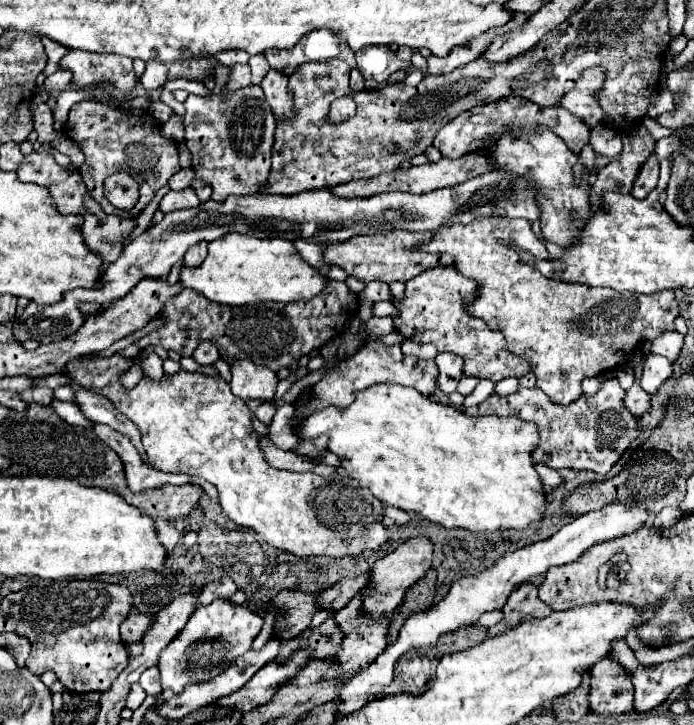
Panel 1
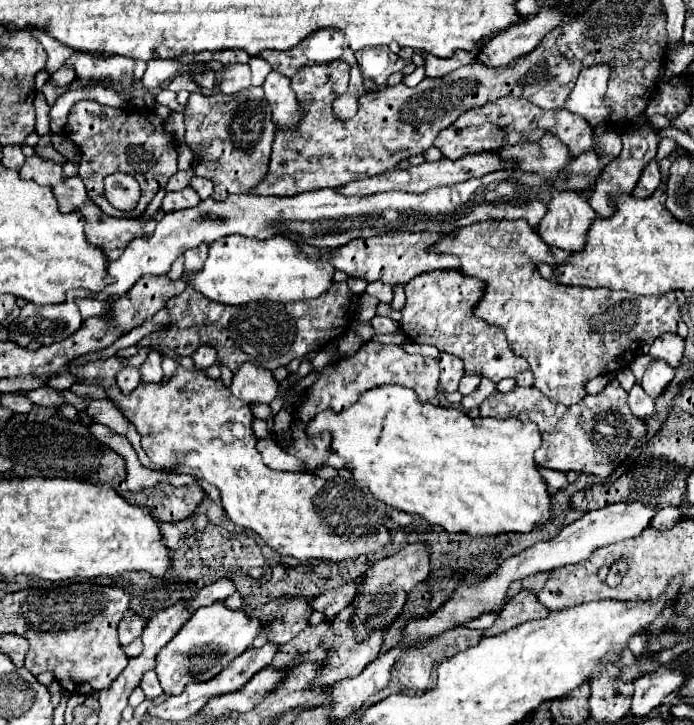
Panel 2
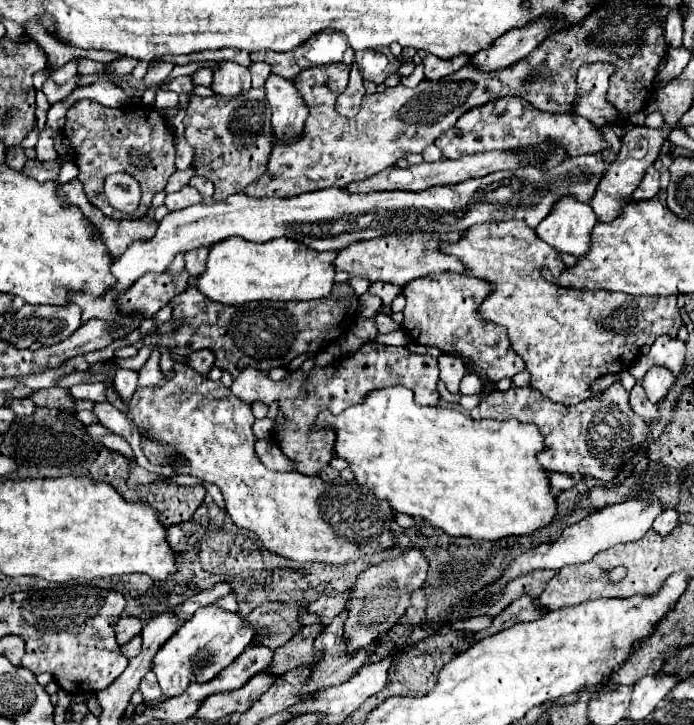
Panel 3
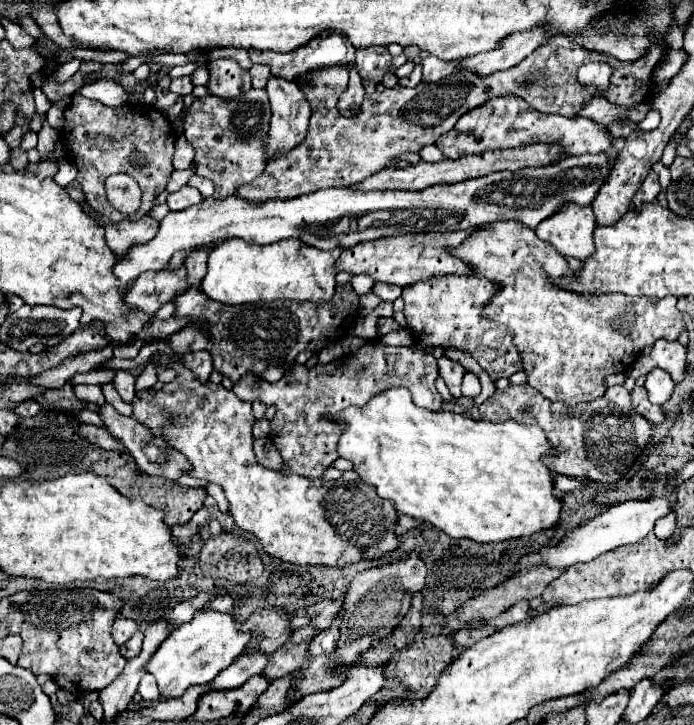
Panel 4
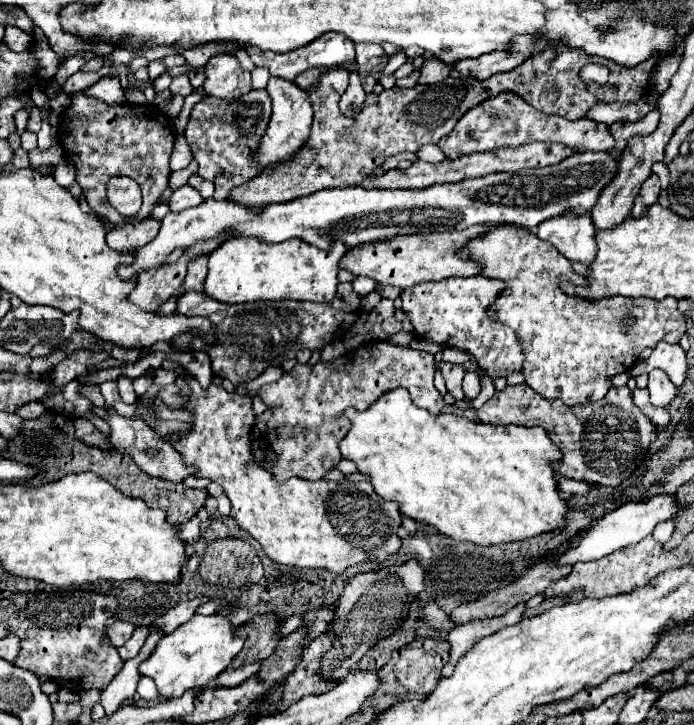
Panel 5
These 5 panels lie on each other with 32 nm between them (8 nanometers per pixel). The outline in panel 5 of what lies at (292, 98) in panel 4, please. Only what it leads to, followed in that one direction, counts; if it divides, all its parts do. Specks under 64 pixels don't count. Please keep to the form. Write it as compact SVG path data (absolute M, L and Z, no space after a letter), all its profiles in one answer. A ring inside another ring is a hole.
M270 78L266 90L270 92L270 98L272 98L272 118L258 146L258 162L262 170L274 168L276 164L282 164L294 158L294 154L306 144L310 136L310 126L312 126L312 116L314 116L308 94L300 92L300 88L296 88L292 82Z

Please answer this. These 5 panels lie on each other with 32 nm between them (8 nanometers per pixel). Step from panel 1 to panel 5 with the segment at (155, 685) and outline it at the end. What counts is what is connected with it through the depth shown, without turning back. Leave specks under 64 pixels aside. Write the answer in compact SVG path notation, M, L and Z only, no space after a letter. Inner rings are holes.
M141 677L136 692L142 696L142 698L154 698L156 696L156 685L153 680L148 677Z

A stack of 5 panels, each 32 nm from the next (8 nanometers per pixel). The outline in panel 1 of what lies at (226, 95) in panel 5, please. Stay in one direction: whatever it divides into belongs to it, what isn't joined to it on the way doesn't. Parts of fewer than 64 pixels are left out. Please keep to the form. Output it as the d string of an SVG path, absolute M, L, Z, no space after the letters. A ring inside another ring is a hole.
M232 64L224 90L234 92L234 90L240 90L246 86L250 86L250 66L248 64Z

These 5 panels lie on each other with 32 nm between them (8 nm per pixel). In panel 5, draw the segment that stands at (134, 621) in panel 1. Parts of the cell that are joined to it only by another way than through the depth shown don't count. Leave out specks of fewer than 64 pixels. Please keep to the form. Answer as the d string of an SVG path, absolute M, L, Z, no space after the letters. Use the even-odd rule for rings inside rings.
M112 620L106 624L108 630L108 644L112 644L114 648L120 648L134 632L134 624L130 622L122 622L122 620Z

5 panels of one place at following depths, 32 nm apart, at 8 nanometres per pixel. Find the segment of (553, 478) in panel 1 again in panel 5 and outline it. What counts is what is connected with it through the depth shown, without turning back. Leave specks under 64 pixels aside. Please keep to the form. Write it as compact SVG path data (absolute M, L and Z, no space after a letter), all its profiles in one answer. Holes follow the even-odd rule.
M560 478L560 496L567 500L571 496L586 496L590 492L592 484L588 482L574 482L568 478Z

